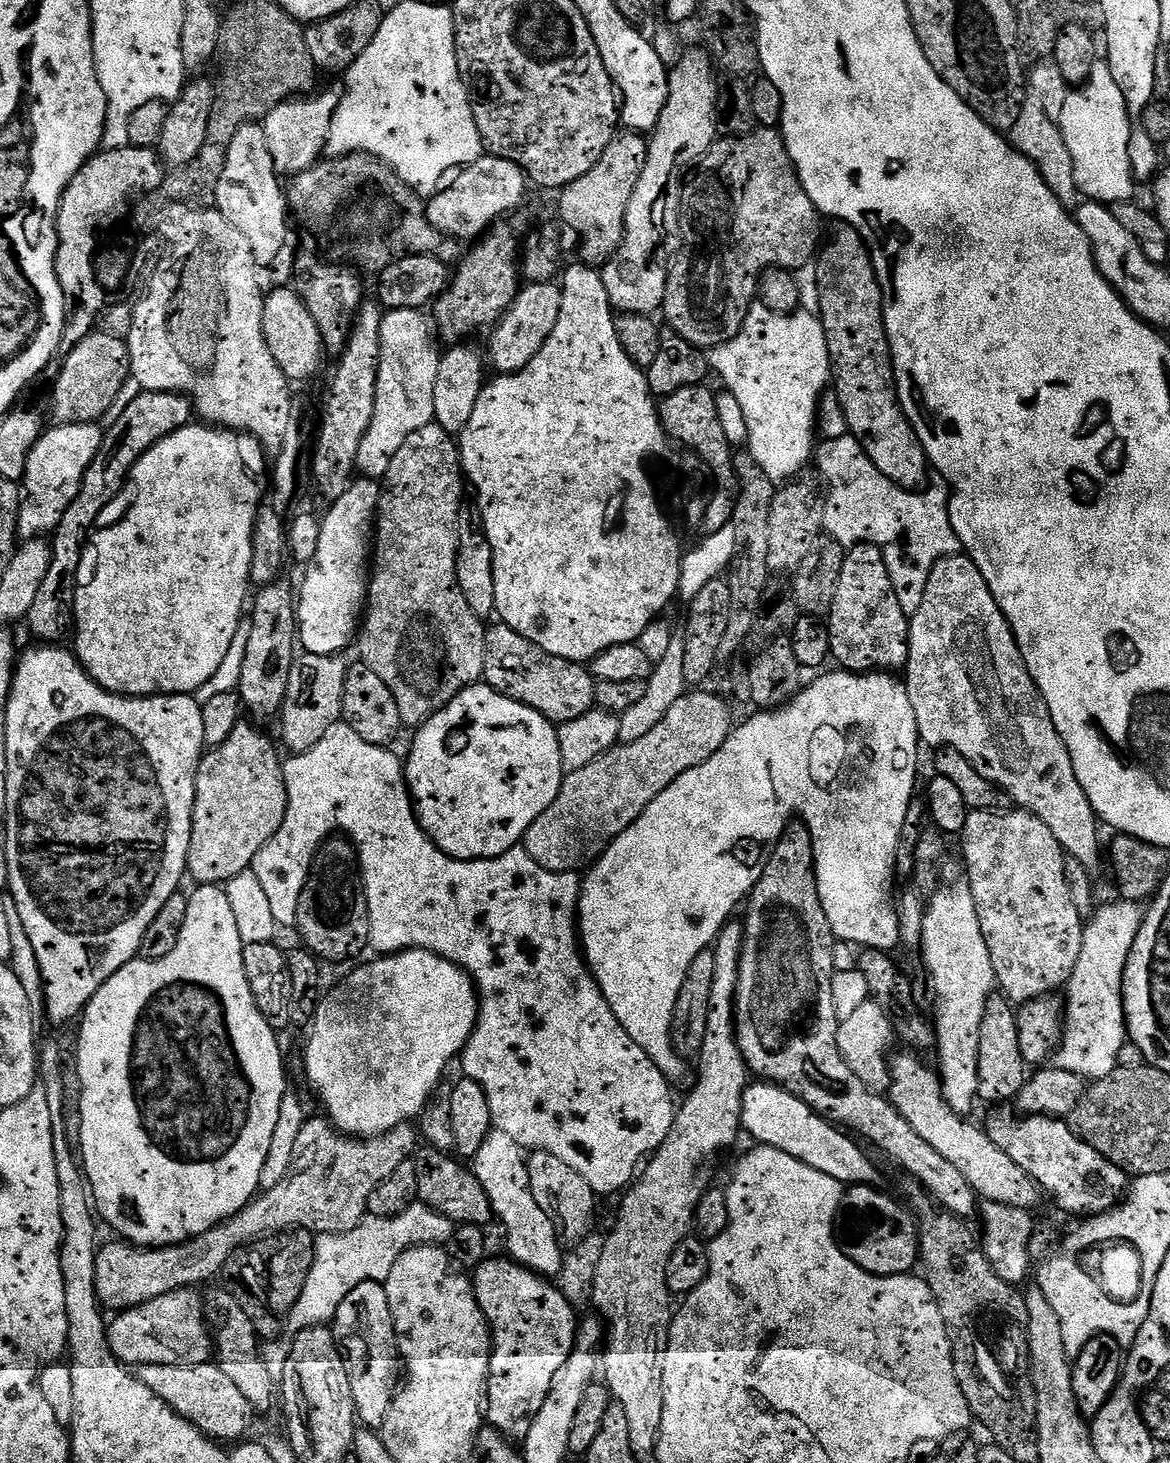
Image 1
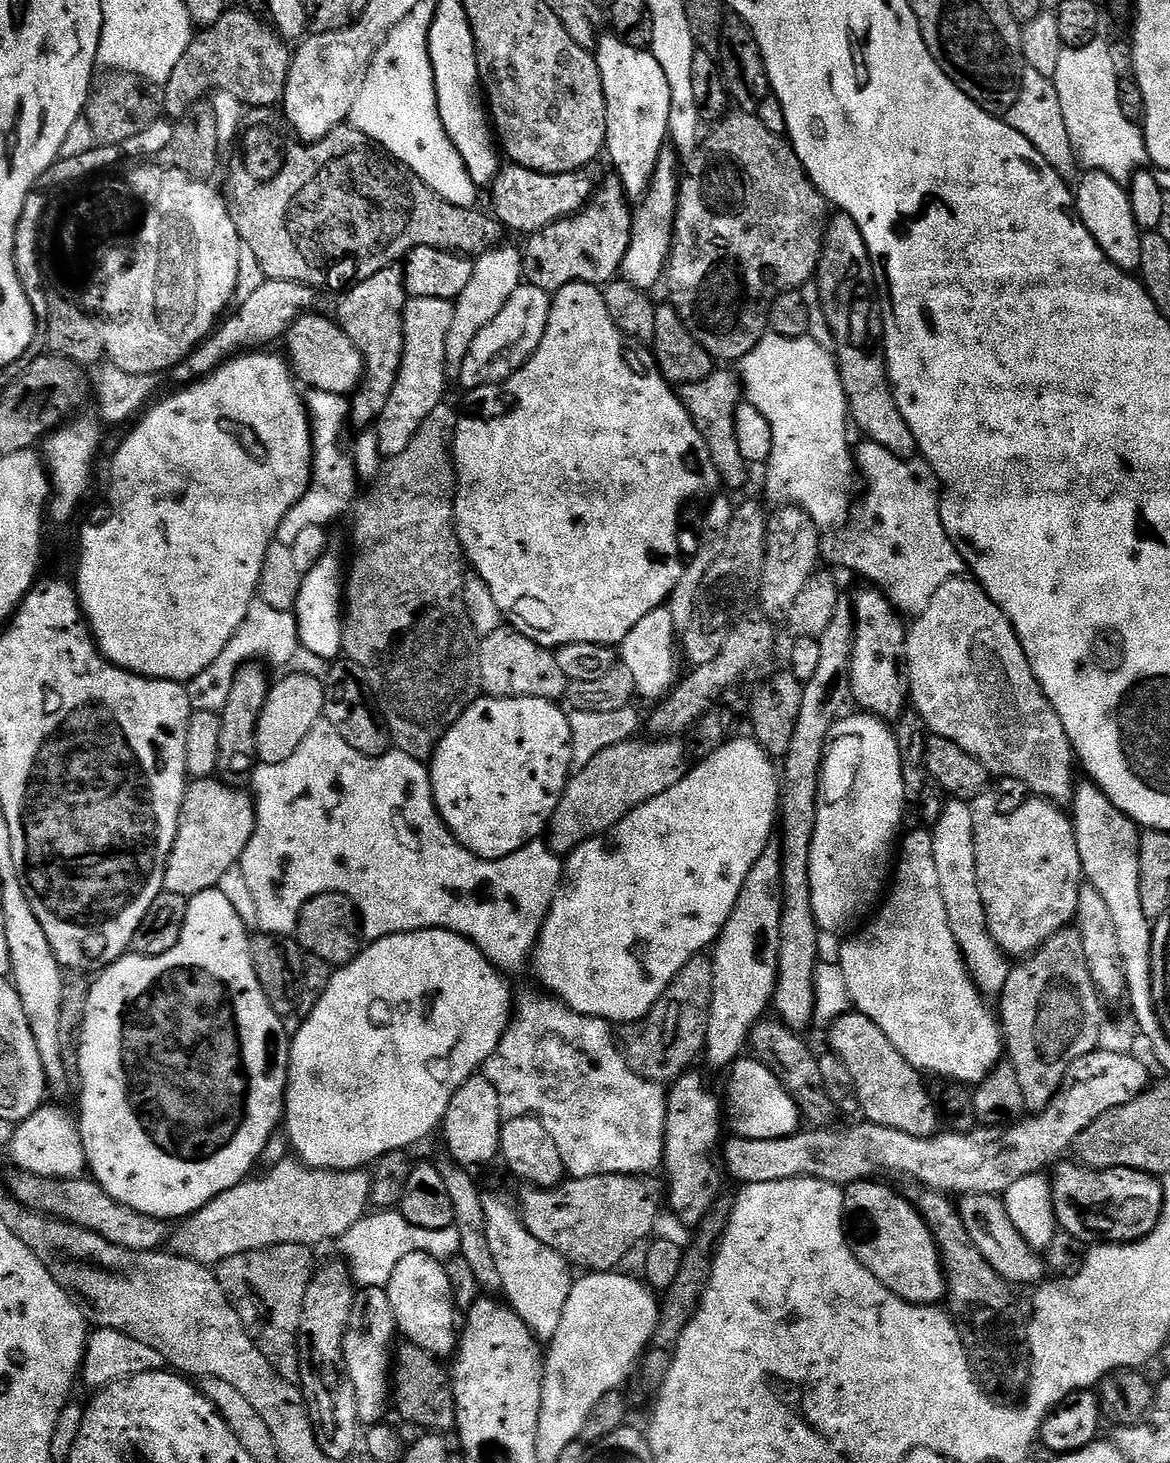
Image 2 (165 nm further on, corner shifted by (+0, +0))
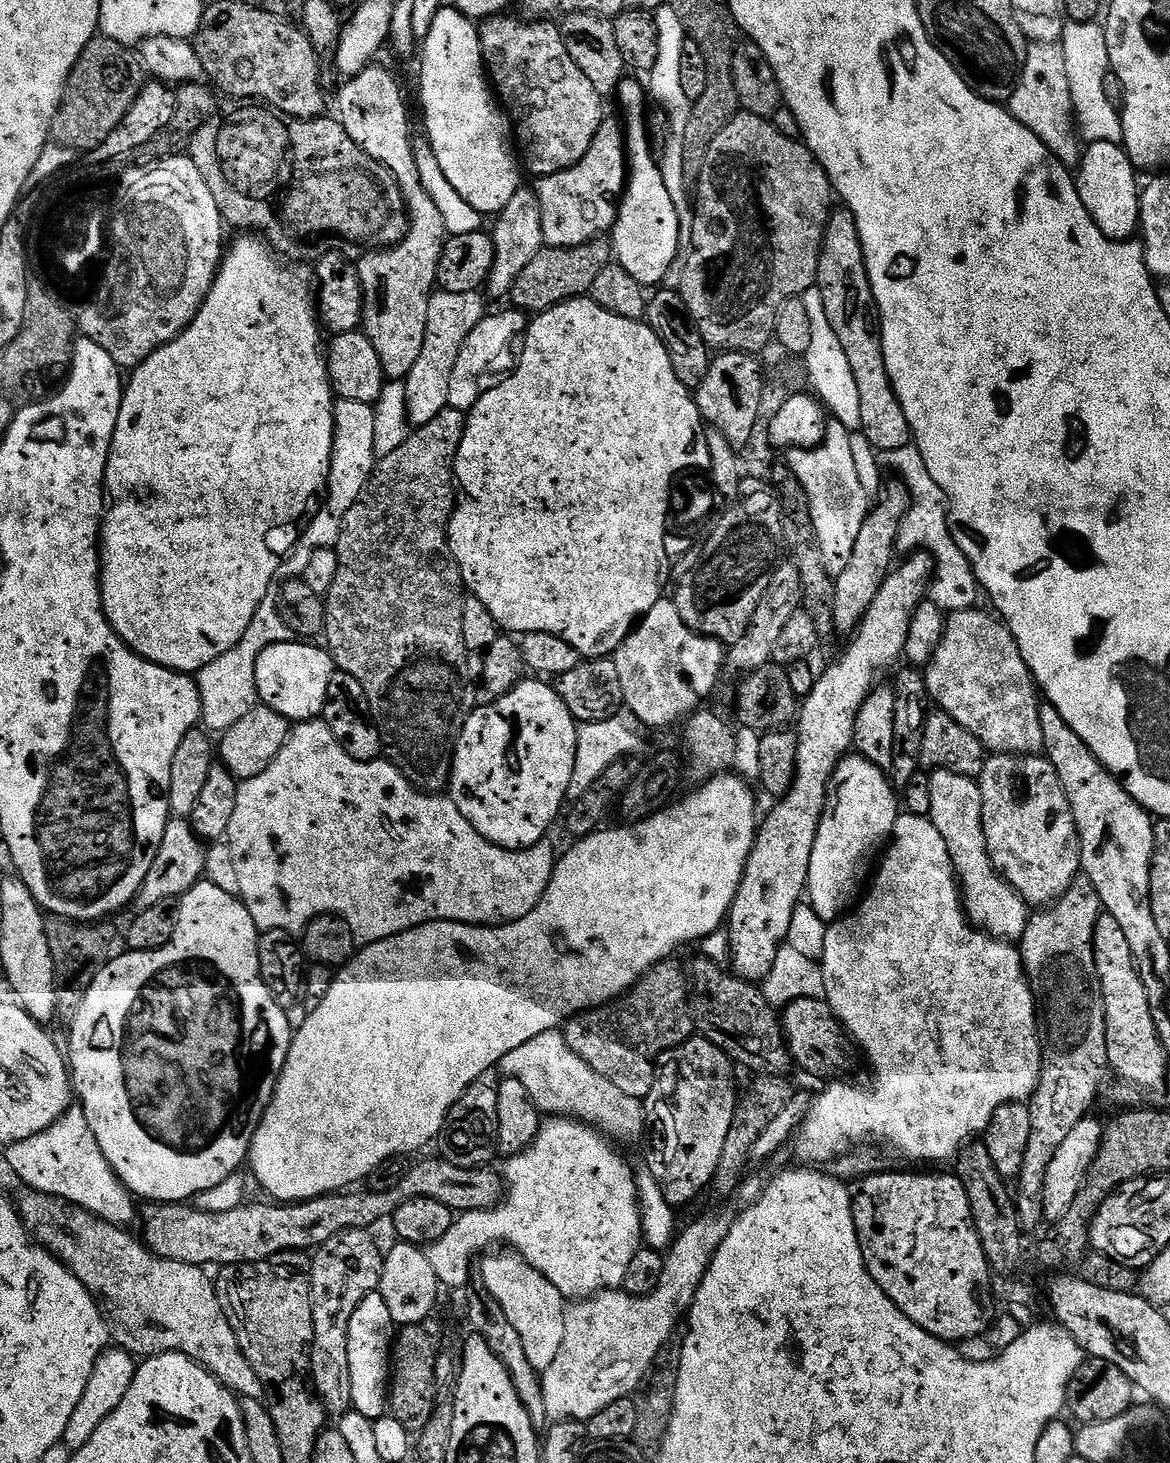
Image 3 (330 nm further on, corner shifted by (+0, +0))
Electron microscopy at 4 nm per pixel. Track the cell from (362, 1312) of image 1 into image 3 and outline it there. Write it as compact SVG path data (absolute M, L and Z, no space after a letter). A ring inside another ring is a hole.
M378 1290L362 1298L362 1302L358 1302L358 1310L354 1310L354 1318L350 1318L348 1353L350 1354L352 1408L373 1422L384 1418L389 1411L390 1361L397 1331L398 1325L390 1318L390 1309Z

